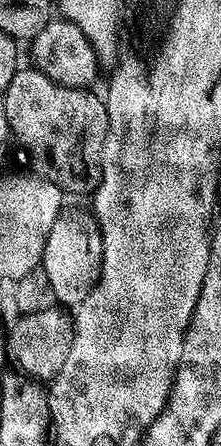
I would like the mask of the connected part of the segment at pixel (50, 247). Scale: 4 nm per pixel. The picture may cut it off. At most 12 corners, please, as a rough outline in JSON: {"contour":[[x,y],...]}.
{"contour":[[63,208],[40,268],[59,306],[76,307],[102,273],[93,212]]}

